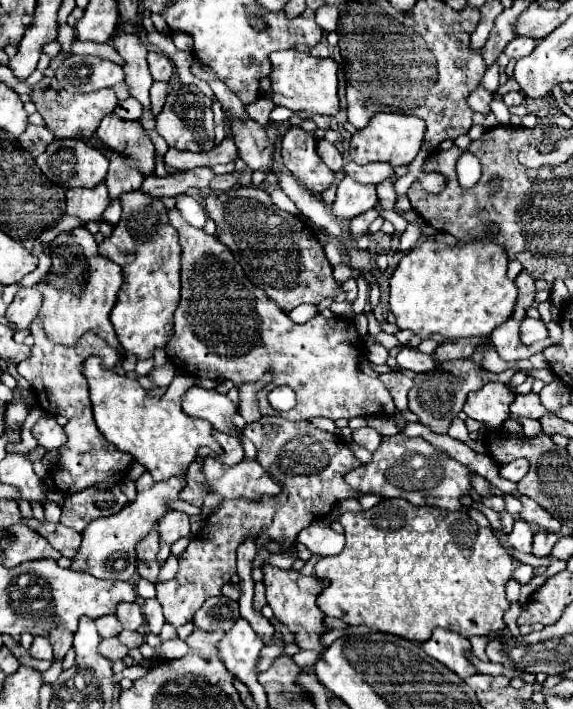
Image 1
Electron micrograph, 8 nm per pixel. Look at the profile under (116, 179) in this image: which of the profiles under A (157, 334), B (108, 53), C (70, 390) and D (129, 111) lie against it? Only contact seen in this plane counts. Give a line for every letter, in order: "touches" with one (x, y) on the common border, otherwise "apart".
A: touches (121, 204)
B: apart
C: apart
D: apart

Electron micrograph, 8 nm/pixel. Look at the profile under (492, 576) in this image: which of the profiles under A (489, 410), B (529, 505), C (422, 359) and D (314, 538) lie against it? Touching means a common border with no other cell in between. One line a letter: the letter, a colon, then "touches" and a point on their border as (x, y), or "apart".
A: apart
B: apart
C: apart
D: touches (339, 551)

